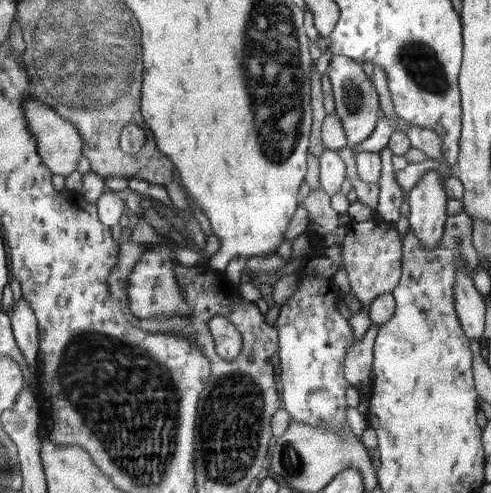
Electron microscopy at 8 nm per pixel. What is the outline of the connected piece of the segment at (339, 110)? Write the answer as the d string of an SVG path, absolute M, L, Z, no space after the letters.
M332 55L325 73L328 75L332 89L334 114L340 119L347 145L352 147L367 139L374 131L375 122L378 120L377 113L379 113L377 93L373 84L361 70L361 65L344 55Z

